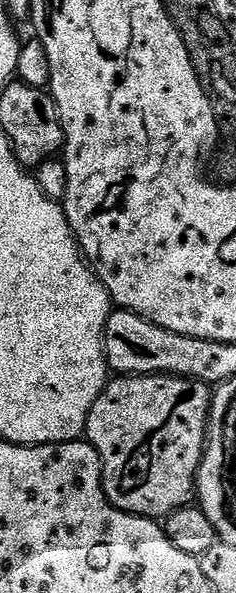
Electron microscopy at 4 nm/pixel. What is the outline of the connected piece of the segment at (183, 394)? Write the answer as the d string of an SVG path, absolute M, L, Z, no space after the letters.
M145 374L142 376L119 376L108 381L101 392L97 404L89 412L89 420L85 431L86 441L99 454L99 463L103 466L103 491L107 501L126 514L136 514L142 518L162 520L175 510L188 505L197 490L199 466L203 463L203 447L207 445L207 418L211 414L211 396L213 390L206 382L194 382L192 378L174 378L171 374Z

